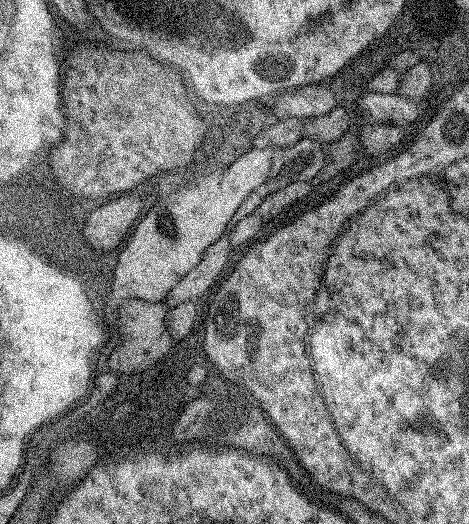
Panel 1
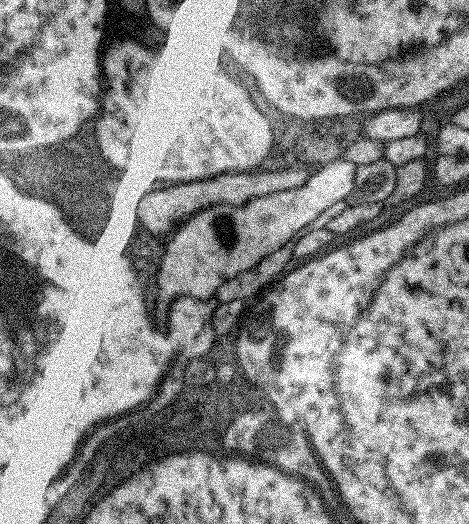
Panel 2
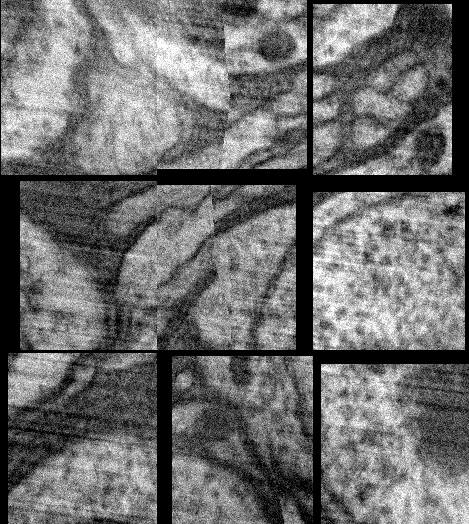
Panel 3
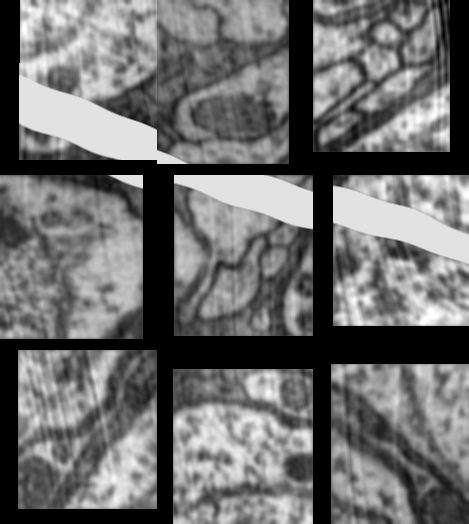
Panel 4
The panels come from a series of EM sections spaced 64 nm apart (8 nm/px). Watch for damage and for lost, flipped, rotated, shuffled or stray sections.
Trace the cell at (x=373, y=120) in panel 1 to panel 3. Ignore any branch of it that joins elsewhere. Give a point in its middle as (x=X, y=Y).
(x=367, y=103)

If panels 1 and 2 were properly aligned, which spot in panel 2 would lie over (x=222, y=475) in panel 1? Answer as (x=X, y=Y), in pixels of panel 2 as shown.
(x=255, y=493)

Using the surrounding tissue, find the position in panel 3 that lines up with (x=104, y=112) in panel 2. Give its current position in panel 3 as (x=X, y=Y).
(x=72, y=127)

